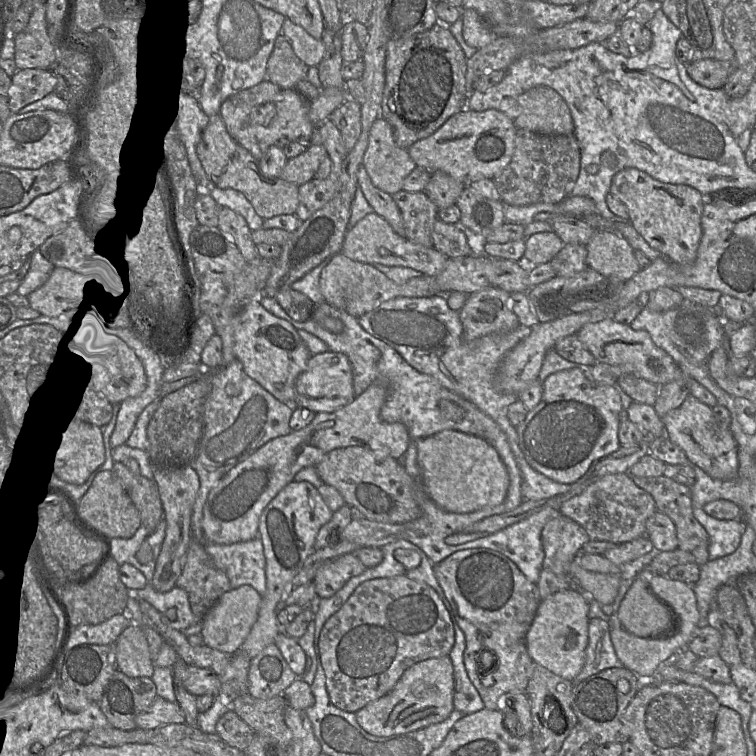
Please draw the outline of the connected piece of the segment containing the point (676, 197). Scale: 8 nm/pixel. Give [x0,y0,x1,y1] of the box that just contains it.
[609,168,704,265]

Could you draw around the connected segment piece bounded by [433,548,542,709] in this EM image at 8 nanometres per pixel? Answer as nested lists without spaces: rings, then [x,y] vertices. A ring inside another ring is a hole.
[[[475,548],[457,551],[441,562],[434,564],[434,574],[439,585],[444,591],[457,623],[465,635],[464,665],[468,677],[477,689],[484,703],[484,708],[498,709],[498,700],[507,693],[525,693],[532,675],[534,662],[528,654],[526,635],[535,617],[541,602],[536,584],[530,582],[521,570],[508,557],[498,551],[486,548]],[[498,664],[501,676],[487,676],[494,671]],[[478,677],[489,678],[492,684],[487,687],[483,682],[478,682]]]

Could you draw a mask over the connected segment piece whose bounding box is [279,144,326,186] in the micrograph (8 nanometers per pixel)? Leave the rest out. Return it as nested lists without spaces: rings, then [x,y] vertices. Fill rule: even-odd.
[[[310,144],[303,153],[287,160],[279,178],[298,186],[304,184],[314,178],[325,155],[326,149],[322,144]]]

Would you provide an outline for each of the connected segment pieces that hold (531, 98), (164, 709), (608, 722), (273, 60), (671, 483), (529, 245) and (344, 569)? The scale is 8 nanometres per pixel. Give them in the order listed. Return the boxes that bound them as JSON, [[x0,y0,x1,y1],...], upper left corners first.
[[513,86,574,135],[135,696,185,729],[572,667,643,746],[266,34,308,90],[631,476,709,552],[523,232,564,266],[312,553,366,596]]

